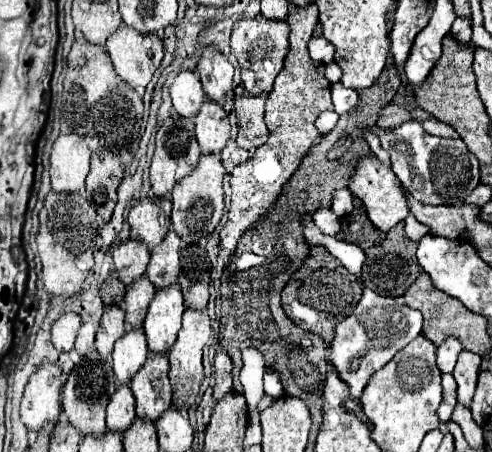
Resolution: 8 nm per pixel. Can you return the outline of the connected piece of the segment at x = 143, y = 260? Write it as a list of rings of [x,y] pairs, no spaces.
[[[132,238],[128,242],[116,246],[112,256],[114,256],[114,266],[116,266],[116,276],[126,286],[136,282],[146,272],[148,262],[150,262],[148,248]]]

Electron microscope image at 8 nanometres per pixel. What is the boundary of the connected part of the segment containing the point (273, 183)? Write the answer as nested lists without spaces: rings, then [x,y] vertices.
[[[316,4],[308,10],[290,10],[286,18],[290,26],[290,52],[286,56],[286,66],[278,74],[274,82],[274,90],[268,94],[266,102],[266,126],[270,130],[270,138],[264,146],[254,152],[254,158],[234,168],[230,186],[232,200],[228,210],[228,220],[220,232],[220,246],[228,248],[230,254],[236,250],[236,242],[246,228],[256,224],[260,216],[274,204],[274,198],[280,194],[282,186],[300,166],[302,158],[308,150],[318,142],[320,130],[316,128],[316,120],[322,112],[334,110],[330,98],[330,82],[324,78],[324,64],[314,62],[308,54],[308,40],[318,24],[318,8]]]

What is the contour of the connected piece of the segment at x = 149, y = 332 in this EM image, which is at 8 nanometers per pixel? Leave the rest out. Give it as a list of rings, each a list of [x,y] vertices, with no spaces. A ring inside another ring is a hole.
[[[178,284],[156,292],[154,302],[150,302],[150,310],[144,320],[144,334],[148,338],[150,352],[154,354],[170,352],[182,326],[182,314],[184,300]]]

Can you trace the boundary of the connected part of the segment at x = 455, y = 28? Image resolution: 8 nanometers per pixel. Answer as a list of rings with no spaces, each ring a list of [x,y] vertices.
[[[456,18],[452,24],[452,36],[458,38],[460,42],[470,42],[472,30],[470,30],[470,18]]]

